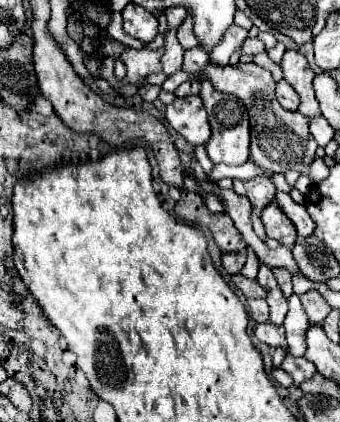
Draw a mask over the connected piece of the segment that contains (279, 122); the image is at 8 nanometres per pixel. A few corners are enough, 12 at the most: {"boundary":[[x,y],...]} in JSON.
{"boundary":[[201,47],[183,71],[205,71],[219,91],[245,101],[251,159],[285,173],[311,165],[309,121],[275,99],[255,63],[209,65]]}

